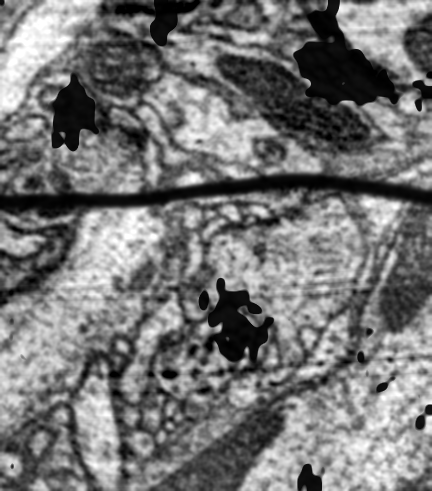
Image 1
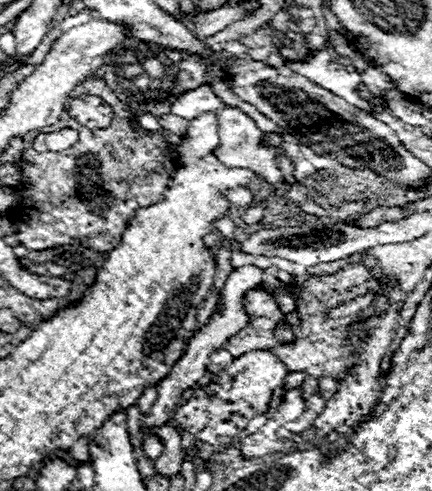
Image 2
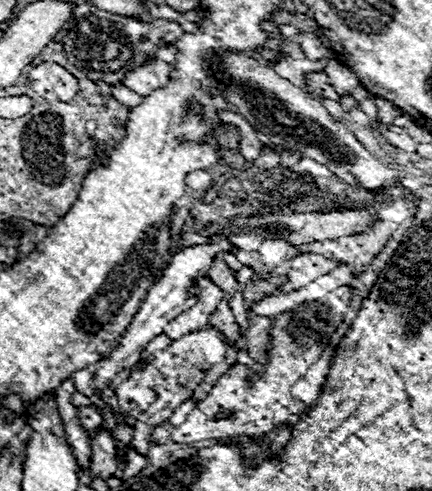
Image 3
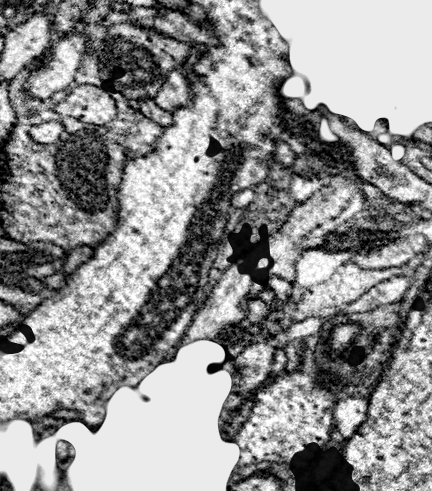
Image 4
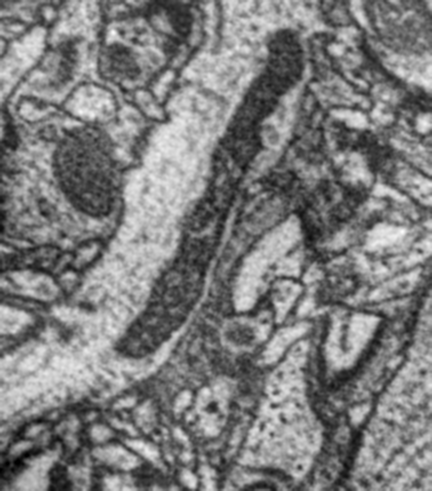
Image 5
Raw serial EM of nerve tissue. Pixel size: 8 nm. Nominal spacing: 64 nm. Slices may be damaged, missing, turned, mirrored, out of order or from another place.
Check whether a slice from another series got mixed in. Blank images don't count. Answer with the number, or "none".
none

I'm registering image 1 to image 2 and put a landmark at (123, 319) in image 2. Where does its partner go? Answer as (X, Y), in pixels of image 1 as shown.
(99, 268)

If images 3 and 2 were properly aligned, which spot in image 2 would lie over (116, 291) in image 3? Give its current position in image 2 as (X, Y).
(174, 313)

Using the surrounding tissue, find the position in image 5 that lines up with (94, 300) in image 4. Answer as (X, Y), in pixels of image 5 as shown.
(98, 302)

